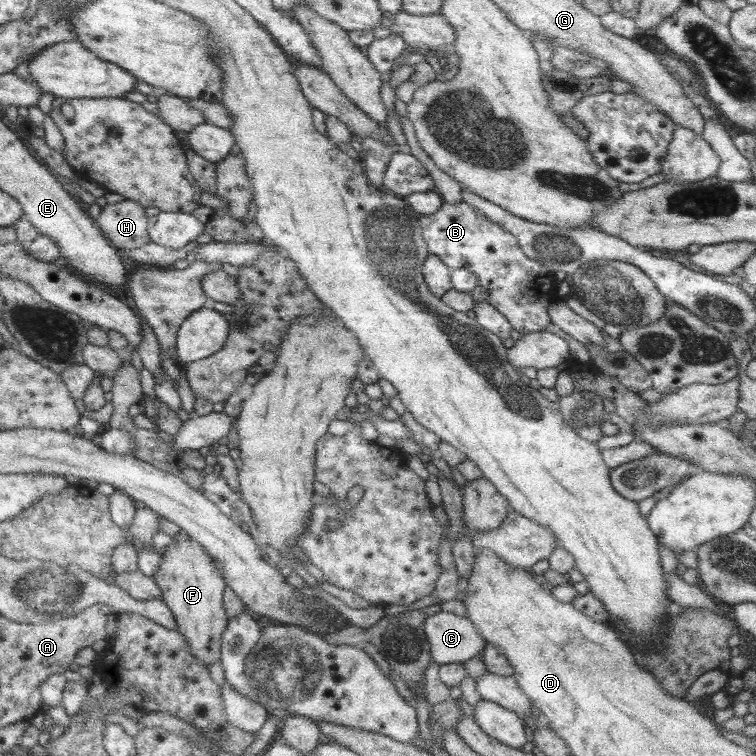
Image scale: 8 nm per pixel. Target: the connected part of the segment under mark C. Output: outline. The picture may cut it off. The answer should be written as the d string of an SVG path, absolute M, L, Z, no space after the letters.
M440 611L422 623L430 643L432 661L441 664L462 663L482 654L485 641L466 617Z

